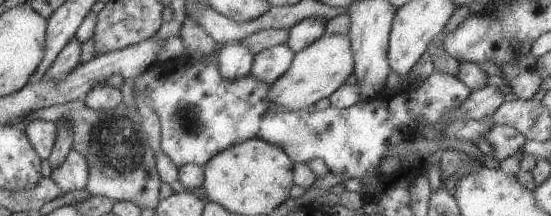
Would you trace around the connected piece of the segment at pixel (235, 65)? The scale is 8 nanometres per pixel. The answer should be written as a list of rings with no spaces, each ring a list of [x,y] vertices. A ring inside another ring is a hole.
[[[237,42],[222,46],[216,53],[216,65],[220,76],[225,81],[234,81],[248,75],[253,56],[246,46]]]

